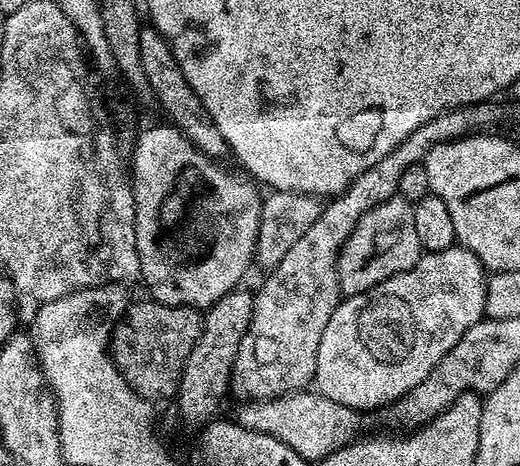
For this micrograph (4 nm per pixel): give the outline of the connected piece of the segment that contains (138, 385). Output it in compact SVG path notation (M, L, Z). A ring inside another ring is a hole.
M151 299L140 301L125 312L114 330L114 360L138 396L175 398L186 359L200 338L202 317L195 312L199 313L187 305L161 305Z

